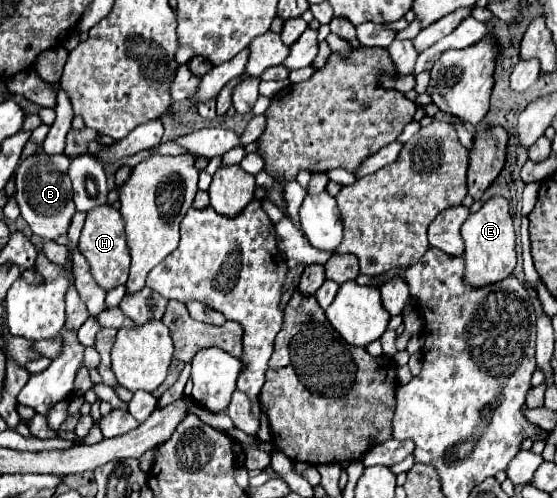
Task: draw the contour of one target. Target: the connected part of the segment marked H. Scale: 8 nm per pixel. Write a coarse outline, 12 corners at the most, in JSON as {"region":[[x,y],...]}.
{"region":[[103,205],[87,215],[79,249],[97,285],[125,285],[125,221]]}

